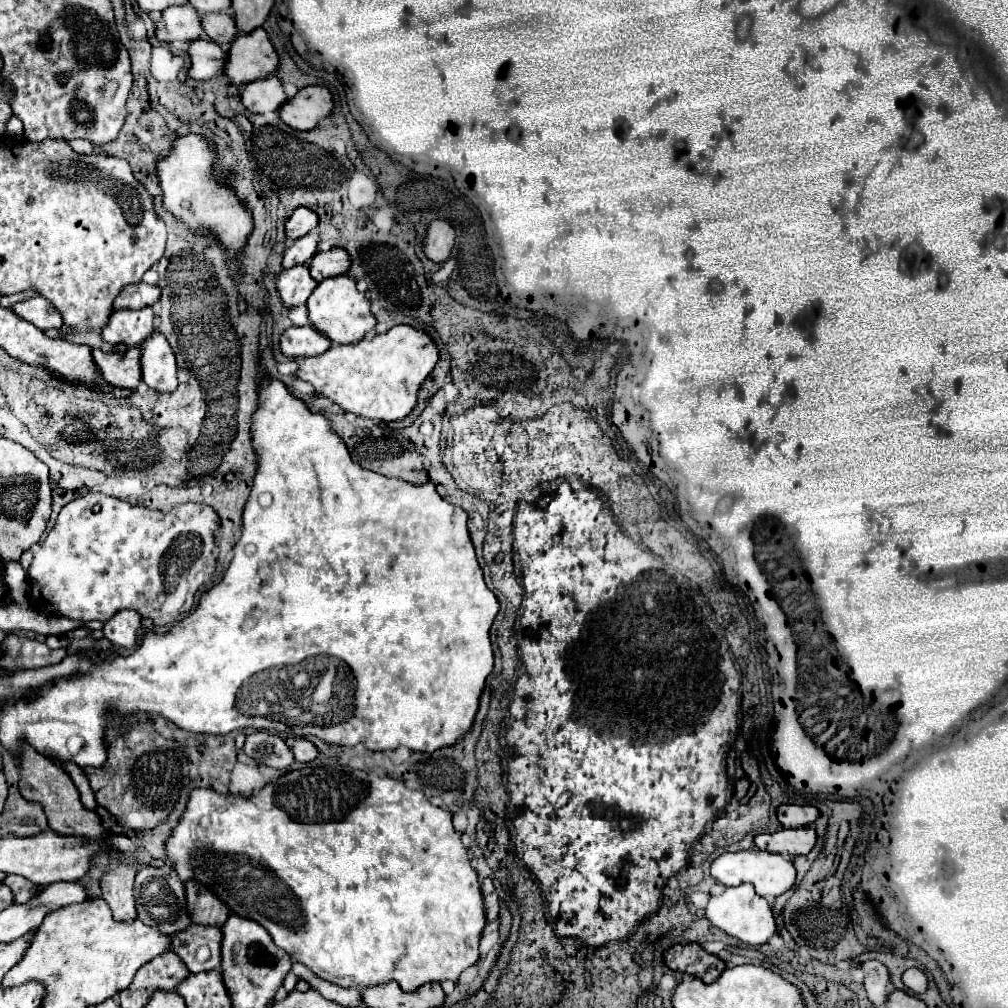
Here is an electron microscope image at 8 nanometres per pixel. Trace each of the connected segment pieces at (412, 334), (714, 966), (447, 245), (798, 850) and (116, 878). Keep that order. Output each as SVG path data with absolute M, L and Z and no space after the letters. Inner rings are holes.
M393 326L389 332L379 334L371 340L361 340L347 346L335 344L325 354L313 358L297 358L295 362L297 362L297 378L313 384L317 394L329 398L343 410L353 412L357 416L389 422L389 420L401 420L413 410L413 406L417 404L417 390L425 382L437 360L439 360L437 346L423 330L415 330L411 326Z
M675 944L663 952L663 964L681 974L695 976L705 984L715 982L725 970L721 958L707 954L699 944Z
M433 220L423 238L423 252L431 262L445 262L455 244L455 230L447 220Z
M793 828L793 830L777 830L771 834L757 834L753 844L759 850L767 850L773 854L799 856L809 854L815 846L815 830L813 828Z
M117 850L111 868L99 878L103 900L111 906L113 916L117 920L133 920L137 916L135 898L133 898L133 882L137 876L137 866L123 860Z

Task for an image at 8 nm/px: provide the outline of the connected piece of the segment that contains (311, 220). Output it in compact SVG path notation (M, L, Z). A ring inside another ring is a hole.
M297 208L285 222L285 236L291 240L297 240L301 236L305 236L311 228L315 228L319 222L317 214L311 212L309 208Z

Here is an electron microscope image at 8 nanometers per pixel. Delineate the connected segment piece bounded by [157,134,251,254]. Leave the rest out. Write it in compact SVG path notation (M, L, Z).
M189 134L175 140L175 148L167 158L163 158L157 164L159 182L163 188L163 204L173 216L181 218L189 226L197 228L203 226L223 242L225 250L229 254L237 254L245 246L245 236L249 236L251 230L251 218L245 208L241 208L241 202L237 202L237 196L227 186L221 186L211 178L213 172L213 148L203 138Z

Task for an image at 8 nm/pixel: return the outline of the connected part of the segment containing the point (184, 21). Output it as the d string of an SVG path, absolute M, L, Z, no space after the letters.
M169 6L163 10L159 22L155 22L155 36L161 42L191 42L201 38L201 22L197 22L199 14L193 6Z

